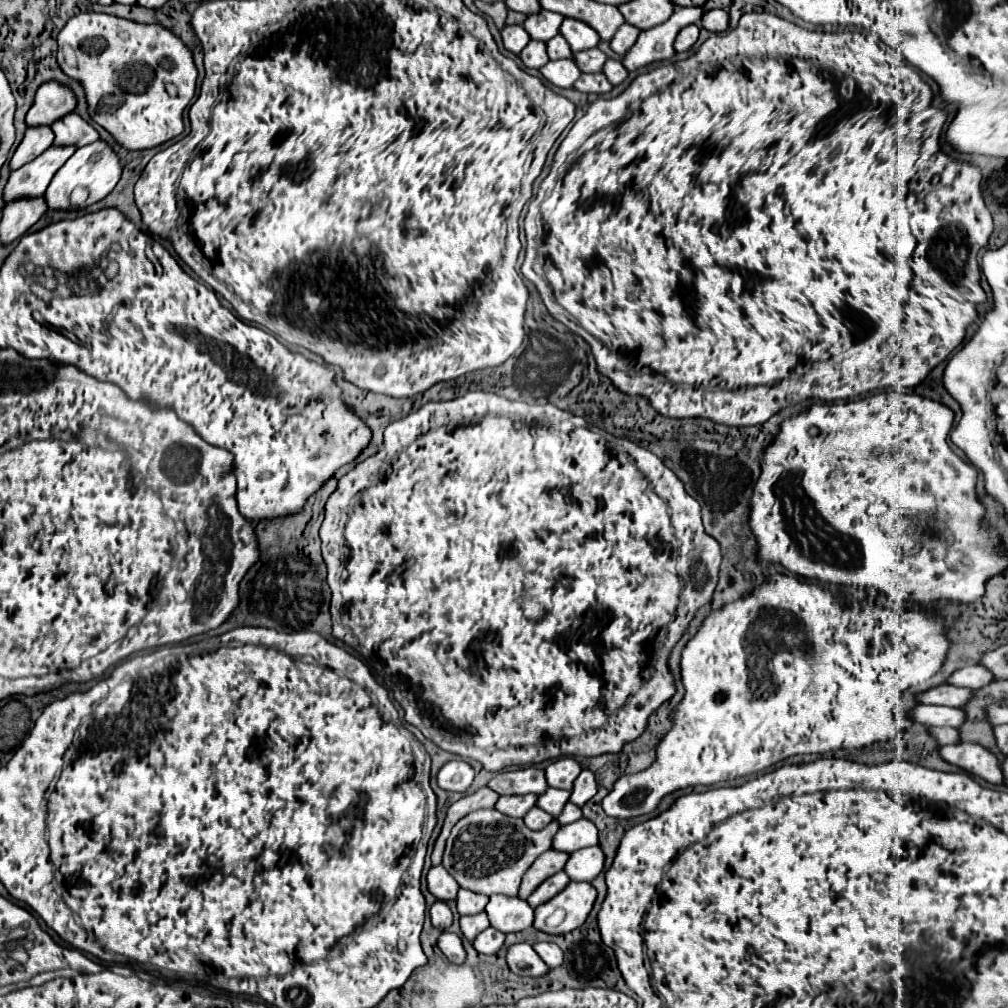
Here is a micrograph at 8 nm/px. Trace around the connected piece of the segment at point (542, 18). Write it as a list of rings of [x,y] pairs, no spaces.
[[[541,11],[535,15],[529,15],[523,23],[523,27],[527,29],[527,33],[531,35],[531,39],[537,41],[549,41],[551,37],[555,37],[561,29],[561,21],[565,17],[561,17],[559,13],[549,13],[549,11]]]

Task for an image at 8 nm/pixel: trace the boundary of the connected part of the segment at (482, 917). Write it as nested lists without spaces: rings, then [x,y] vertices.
[[[477,913],[477,915],[469,915],[469,917],[461,917],[459,923],[461,923],[463,937],[473,941],[485,927],[489,927],[489,917],[487,917],[487,913]]]

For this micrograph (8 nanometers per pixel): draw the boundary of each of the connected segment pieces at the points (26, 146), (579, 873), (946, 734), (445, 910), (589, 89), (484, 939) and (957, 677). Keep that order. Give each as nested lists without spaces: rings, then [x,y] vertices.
[[[37,127],[37,129],[27,129],[23,141],[19,143],[13,159],[11,159],[11,169],[19,169],[25,163],[33,161],[39,157],[45,149],[49,149],[53,143],[53,131],[51,127]]]
[[[599,845],[585,847],[577,853],[571,853],[565,873],[571,877],[571,881],[593,881],[605,867],[605,853]]]
[[[933,727],[931,733],[937,737],[937,741],[941,745],[949,745],[949,743],[959,743],[961,737],[957,737],[957,729],[955,727]]]
[[[435,901],[435,905],[429,909],[429,917],[433,927],[439,931],[447,931],[453,923],[453,913],[445,901]]]
[[[583,73],[573,87],[583,93],[609,93],[613,89],[605,73]]]
[[[489,927],[473,941],[473,947],[483,955],[493,955],[503,947],[503,943],[505,943],[505,935],[501,931]]]
[[[971,665],[971,667],[955,671],[947,683],[971,687],[971,689],[981,689],[981,687],[989,685],[989,681],[993,681],[993,679],[995,679],[993,673],[989,673],[989,669],[985,669],[983,665]]]

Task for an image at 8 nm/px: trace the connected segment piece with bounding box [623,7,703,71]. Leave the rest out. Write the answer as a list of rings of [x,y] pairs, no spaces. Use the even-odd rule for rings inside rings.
[[[677,7],[673,17],[669,21],[647,29],[639,35],[637,43],[631,47],[631,51],[625,55],[623,65],[629,71],[635,71],[639,67],[645,67],[653,61],[667,61],[675,55],[673,41],[677,39],[677,33],[691,23],[701,23],[703,7]]]

